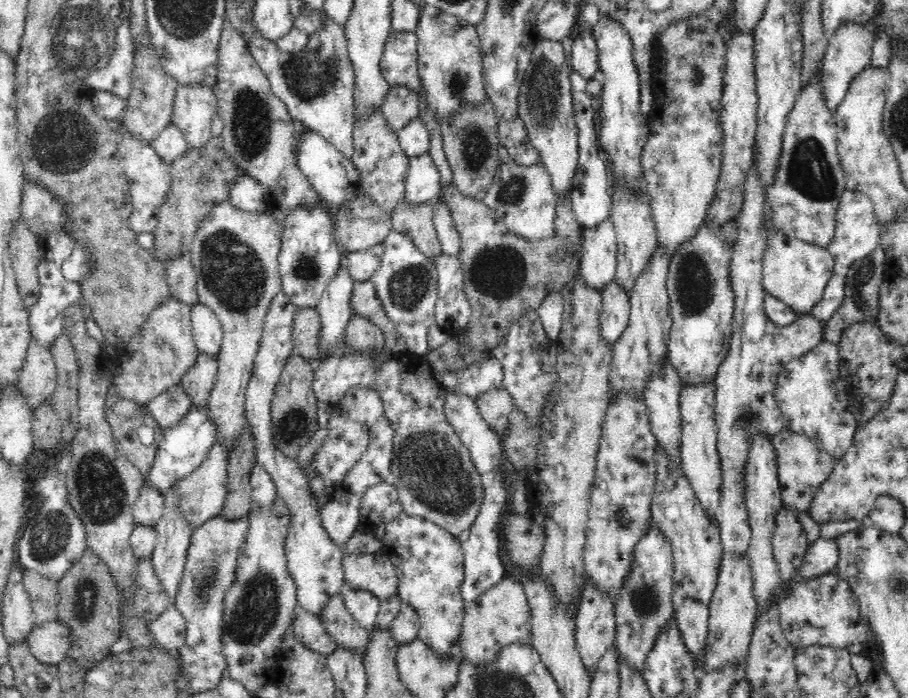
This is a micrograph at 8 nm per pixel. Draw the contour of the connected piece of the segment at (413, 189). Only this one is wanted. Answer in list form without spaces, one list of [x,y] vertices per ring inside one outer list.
[[[430,153],[410,157],[405,178],[404,200],[412,205],[424,204],[436,198],[441,189],[440,171]]]

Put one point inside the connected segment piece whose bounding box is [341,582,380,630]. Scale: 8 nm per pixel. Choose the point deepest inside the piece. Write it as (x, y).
(363, 605)

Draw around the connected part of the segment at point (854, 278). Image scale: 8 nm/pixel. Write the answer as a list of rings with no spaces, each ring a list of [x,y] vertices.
[[[878,245],[868,256],[861,258],[850,265],[850,270],[845,274],[845,301],[839,306],[839,310],[835,312],[834,316],[830,317],[830,320],[824,322],[824,341],[830,341],[837,344],[837,342],[840,342],[843,330],[852,323],[872,319],[877,323],[880,285],[886,275],[890,273],[886,264],[884,249]]]

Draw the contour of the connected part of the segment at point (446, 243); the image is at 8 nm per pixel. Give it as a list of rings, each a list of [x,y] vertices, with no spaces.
[[[441,198],[434,204],[434,224],[437,236],[440,239],[443,253],[458,257],[460,254],[461,238],[456,229],[449,206]]]

